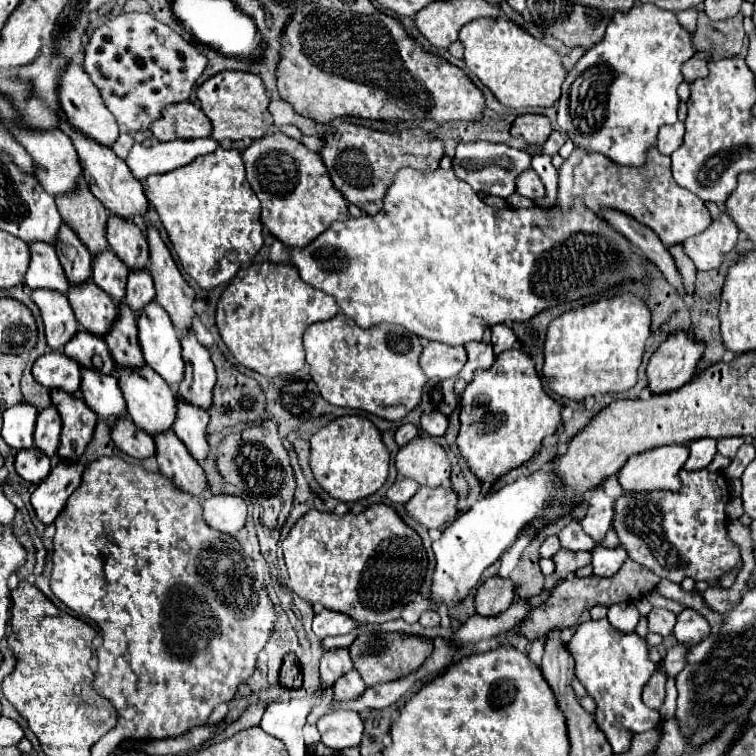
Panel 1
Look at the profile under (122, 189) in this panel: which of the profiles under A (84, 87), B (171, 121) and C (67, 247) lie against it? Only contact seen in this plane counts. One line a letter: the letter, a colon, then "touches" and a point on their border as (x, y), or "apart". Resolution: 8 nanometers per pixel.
A: touches (84, 135)
B: apart
C: apart

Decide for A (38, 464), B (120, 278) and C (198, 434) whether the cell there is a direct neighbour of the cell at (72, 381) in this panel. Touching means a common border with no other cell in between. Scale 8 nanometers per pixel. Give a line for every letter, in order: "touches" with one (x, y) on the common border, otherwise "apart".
A: apart
B: apart
C: apart

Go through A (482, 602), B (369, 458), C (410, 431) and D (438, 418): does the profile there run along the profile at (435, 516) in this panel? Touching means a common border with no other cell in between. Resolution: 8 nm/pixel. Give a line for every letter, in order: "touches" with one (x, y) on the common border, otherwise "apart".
A: apart
B: apart
C: apart
D: apart

